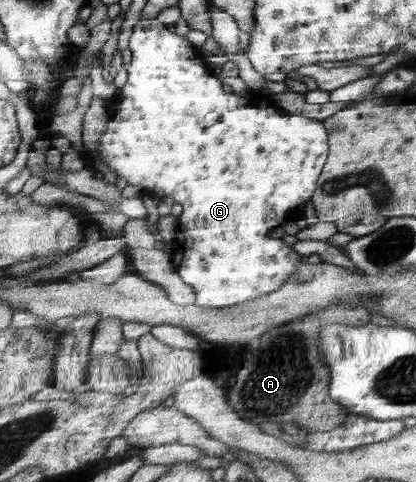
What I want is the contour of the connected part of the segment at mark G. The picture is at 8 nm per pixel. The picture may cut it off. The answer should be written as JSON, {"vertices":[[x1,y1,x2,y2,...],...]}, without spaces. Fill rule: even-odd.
{"vertices":[[160,18,142,20,133,27,133,32,129,41,132,58,128,67,127,81,120,88,115,103,108,108,108,129,100,137,100,147,98,147,98,158,104,160,106,166,116,170,120,178,126,180,127,184,140,186,143,193,158,194,160,198,170,196,174,202,183,207,183,216,178,219,178,241,173,253,173,262,176,271,182,276,186,284,196,290,195,304,203,307,223,309,238,305,240,303,252,301,258,297,268,295,282,287,284,282,295,274,296,268,306,262,306,257,296,254,293,246,284,244,281,238,270,238,273,228,282,227,288,220,298,214,306,202,312,201,316,189,318,189,320,175,330,156,329,134,327,126,323,121,306,118,304,115,288,114,284,110,271,104,264,96,260,99,250,101,246,94,244,97,236,93,226,93,222,88,220,78,212,76,205,60,200,60,192,44,176,34]]}

